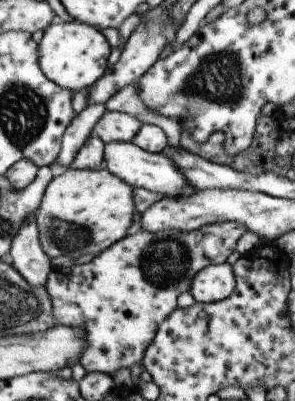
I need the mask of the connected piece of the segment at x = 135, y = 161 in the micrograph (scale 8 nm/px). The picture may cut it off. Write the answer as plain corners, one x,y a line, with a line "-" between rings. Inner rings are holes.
110,142
103,146
103,160
106,169
118,179
124,181
133,189
144,188
157,197
189,196
194,189
188,185
184,176
180,174
162,152
151,154
130,142

